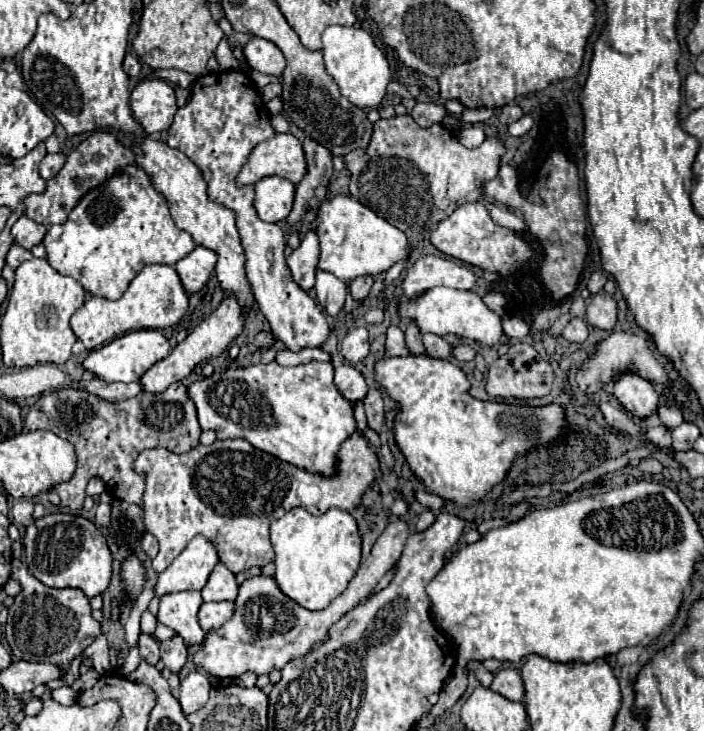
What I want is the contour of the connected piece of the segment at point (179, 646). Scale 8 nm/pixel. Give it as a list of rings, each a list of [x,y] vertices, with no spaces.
[[[174,637],[170,641],[160,641],[160,659],[172,673],[180,673],[186,665],[188,647],[180,637]]]

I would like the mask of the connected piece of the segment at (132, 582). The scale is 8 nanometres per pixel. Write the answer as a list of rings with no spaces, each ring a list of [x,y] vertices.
[[[130,555],[122,565],[122,581],[126,583],[126,595],[132,597],[130,605],[134,605],[134,599],[140,595],[144,585],[144,567],[134,555]]]

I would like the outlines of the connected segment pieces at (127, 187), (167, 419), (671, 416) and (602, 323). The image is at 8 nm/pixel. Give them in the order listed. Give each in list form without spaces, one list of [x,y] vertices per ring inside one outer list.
[[[126,167],[126,173],[84,195],[66,223],[52,225],[42,241],[48,263],[60,275],[76,277],[86,293],[110,301],[122,297],[142,267],[152,263],[176,265],[196,247],[192,237],[176,227],[166,197],[152,187],[148,175],[140,167]]]
[[[172,383],[164,393],[140,393],[120,403],[106,403],[86,391],[58,389],[40,397],[24,419],[30,431],[48,429],[62,439],[70,441],[78,455],[78,469],[68,483],[56,485],[62,499],[62,507],[70,513],[82,509],[86,499],[86,485],[92,477],[100,477],[106,483],[110,495],[120,501],[142,505],[144,473],[136,473],[134,461],[146,449],[164,447],[172,453],[188,453],[198,445],[200,425],[196,419],[196,407],[186,395],[182,383]]]
[[[660,407],[658,409],[658,417],[662,419],[662,423],[670,429],[674,429],[676,425],[684,423],[684,415],[680,409],[670,409],[670,407]]]
[[[598,293],[588,299],[586,309],[586,321],[596,327],[610,331],[616,325],[616,301],[608,293]]]

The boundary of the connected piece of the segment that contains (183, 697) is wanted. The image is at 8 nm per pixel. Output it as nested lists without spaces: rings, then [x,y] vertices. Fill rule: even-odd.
[[[190,673],[182,679],[180,683],[180,707],[184,711],[184,715],[194,713],[196,709],[202,709],[208,701],[208,679],[200,673]]]

